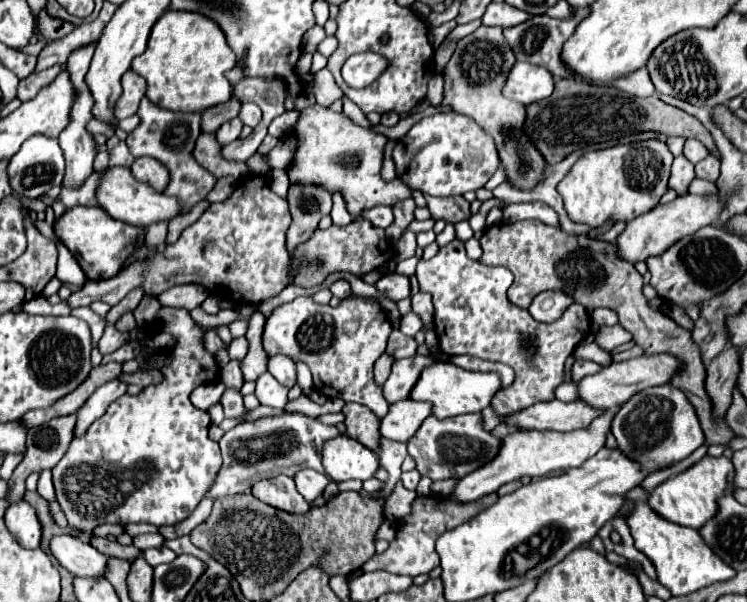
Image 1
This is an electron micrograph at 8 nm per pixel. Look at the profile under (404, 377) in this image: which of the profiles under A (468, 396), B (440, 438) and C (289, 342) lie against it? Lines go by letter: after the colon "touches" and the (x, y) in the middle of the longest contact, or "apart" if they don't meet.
A: touches (419, 377)
B: apart
C: touches (383, 397)

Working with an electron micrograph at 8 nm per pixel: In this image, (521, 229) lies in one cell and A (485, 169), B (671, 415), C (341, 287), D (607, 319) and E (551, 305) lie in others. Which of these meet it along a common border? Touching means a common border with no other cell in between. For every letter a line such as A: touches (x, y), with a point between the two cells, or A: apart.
A: apart
B: touches (694, 409)
C: apart
D: touches (610, 309)
E: touches (552, 289)

